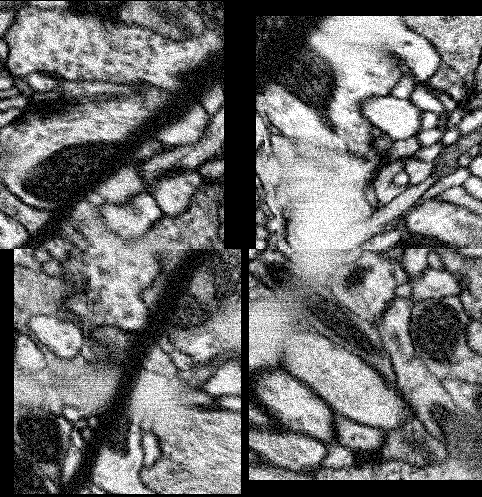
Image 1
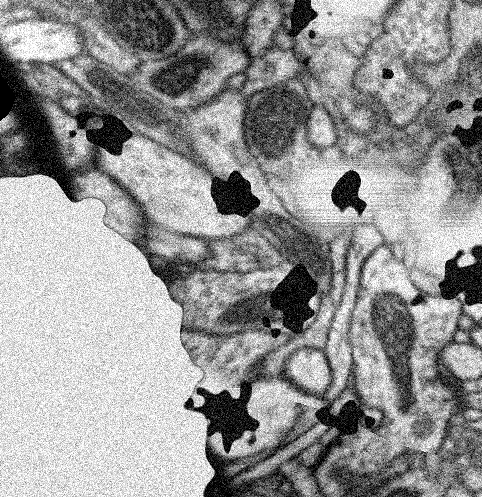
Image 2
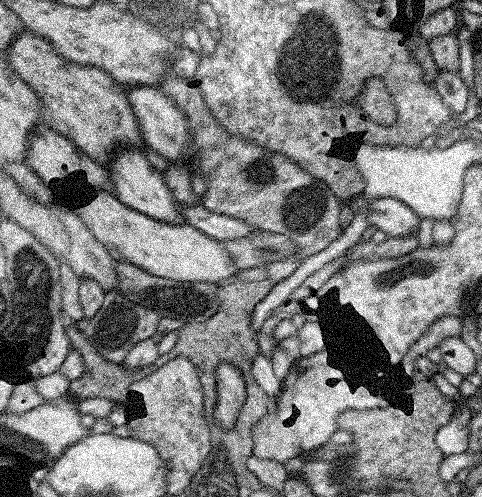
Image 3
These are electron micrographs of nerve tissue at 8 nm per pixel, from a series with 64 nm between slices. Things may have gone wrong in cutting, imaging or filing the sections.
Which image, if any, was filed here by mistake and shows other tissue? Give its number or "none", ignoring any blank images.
none

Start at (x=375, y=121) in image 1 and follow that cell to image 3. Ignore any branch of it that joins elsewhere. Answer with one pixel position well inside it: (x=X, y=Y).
(x=460, y=356)

